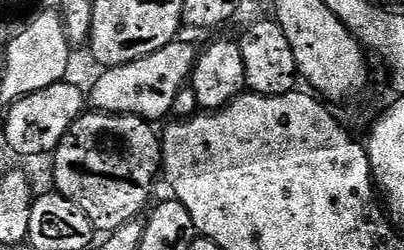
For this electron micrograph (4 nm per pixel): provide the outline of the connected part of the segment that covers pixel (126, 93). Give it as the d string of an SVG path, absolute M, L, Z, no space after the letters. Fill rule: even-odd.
M176 39L168 43L168 47L144 55L144 59L111 65L102 71L94 86L88 89L89 108L99 113L130 113L133 117L145 117L151 123L157 122L157 117L169 118L174 112L176 99L191 80L196 62L196 49L194 51L182 40Z

